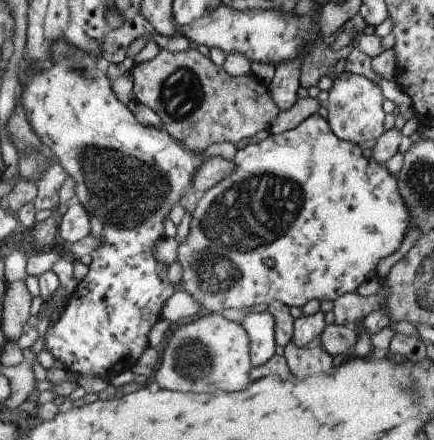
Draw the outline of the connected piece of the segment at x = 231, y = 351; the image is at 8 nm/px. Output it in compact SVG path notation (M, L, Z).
M204 311L196 321L180 325L170 337L162 359L156 373L162 389L214 393L240 391L252 385L252 337L244 323L232 321L224 313Z

